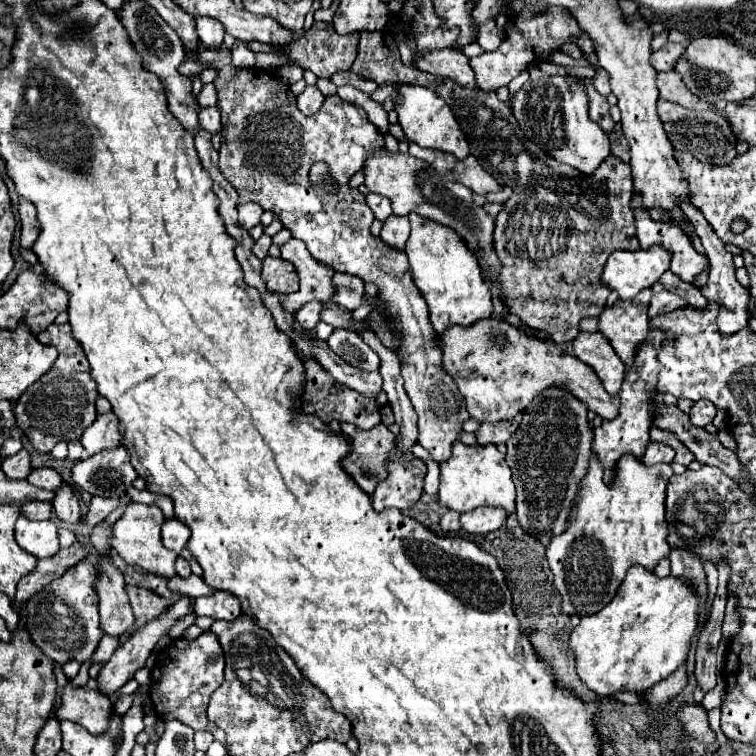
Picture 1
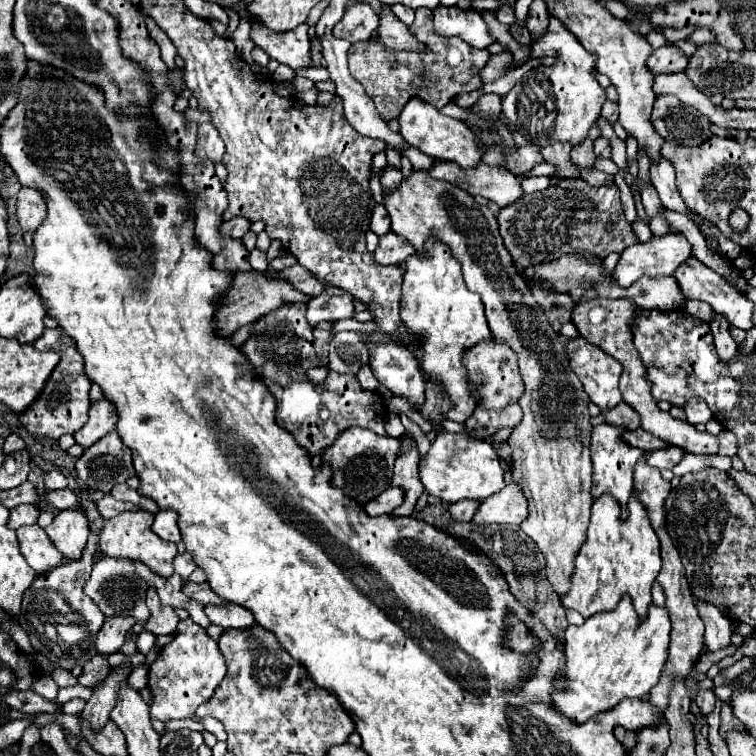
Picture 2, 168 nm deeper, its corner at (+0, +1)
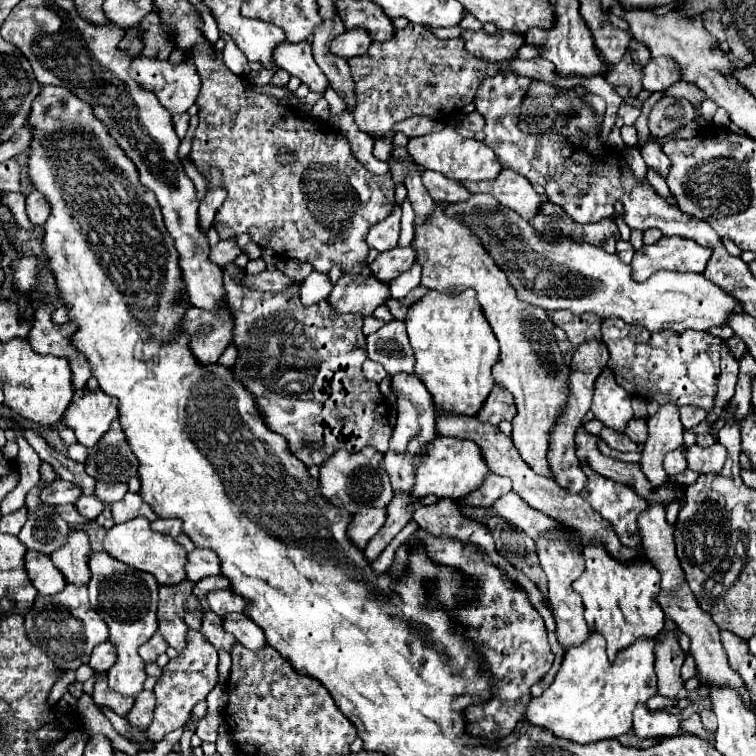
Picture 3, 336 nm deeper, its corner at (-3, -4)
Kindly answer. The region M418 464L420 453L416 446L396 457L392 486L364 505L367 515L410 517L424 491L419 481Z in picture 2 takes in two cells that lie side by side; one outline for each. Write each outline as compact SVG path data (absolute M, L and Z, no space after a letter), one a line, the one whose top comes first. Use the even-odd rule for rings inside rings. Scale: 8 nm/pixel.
M416 446L404 454L396 457L394 464L394 476L391 480L392 486L400 488L404 492L403 504L393 509L390 516L410 517L423 495L423 484L419 481L418 464L420 464L420 453Z
M391 486L381 496L375 497L364 505L367 515L382 516L390 515L393 509L403 504L404 492L397 487Z

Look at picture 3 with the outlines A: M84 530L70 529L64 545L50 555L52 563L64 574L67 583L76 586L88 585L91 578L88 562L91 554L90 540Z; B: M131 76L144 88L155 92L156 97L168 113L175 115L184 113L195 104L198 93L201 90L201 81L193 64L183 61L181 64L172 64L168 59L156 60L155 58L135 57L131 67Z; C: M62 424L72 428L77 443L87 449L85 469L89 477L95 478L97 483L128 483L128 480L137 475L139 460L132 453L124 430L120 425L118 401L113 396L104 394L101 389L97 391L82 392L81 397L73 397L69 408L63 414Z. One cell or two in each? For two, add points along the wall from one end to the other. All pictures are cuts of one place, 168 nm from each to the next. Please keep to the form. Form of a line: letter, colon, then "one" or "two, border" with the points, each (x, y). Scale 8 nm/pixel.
A: one
B: one
C: two, border (118, 419), (116, 418), (110, 424), (107, 432), (87, 449)

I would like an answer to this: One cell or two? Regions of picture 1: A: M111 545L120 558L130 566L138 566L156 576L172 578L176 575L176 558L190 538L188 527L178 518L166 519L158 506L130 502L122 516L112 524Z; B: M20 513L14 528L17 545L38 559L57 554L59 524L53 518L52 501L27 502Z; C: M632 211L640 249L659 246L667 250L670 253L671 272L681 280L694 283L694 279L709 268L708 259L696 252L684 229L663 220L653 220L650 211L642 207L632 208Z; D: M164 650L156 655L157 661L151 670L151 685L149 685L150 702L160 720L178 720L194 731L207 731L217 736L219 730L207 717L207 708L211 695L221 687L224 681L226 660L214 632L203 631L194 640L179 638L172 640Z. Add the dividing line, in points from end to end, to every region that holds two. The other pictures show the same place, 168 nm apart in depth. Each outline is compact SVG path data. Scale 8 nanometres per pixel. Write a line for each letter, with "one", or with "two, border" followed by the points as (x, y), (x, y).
A: two, border (165, 518), (160, 529), (162, 543), (168, 549), (178, 554)
B: two, border (21, 514), (33, 520), (52, 518)
C: one
D: one

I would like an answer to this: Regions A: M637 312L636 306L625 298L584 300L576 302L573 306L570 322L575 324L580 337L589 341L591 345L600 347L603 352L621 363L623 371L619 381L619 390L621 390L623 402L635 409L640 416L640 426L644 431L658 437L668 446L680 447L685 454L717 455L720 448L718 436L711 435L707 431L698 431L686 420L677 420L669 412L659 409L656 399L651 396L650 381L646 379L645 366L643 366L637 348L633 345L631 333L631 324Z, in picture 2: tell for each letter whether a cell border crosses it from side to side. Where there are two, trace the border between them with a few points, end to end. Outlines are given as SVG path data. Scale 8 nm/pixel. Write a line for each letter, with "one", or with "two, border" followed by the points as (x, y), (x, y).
A: one

